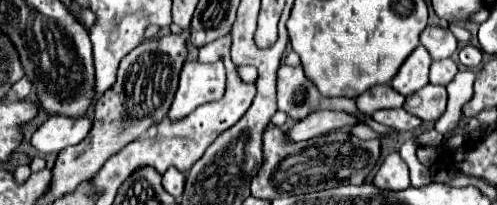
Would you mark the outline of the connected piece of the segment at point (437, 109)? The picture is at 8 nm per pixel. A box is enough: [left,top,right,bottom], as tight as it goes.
[404,84,446,120]

